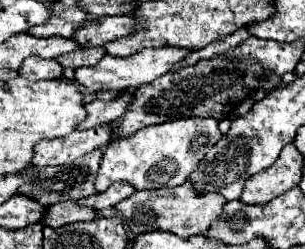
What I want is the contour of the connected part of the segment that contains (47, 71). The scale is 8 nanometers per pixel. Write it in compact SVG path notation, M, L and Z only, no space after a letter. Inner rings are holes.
M29 56L19 68L19 76L27 80L59 80L63 68L55 60Z

